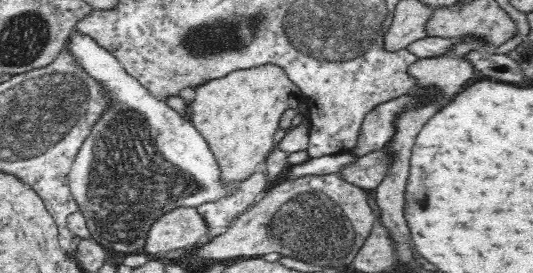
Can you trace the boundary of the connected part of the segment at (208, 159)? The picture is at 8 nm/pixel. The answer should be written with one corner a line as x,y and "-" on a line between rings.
76,26
71,29
63,48
79,69
100,83
107,95
107,108
92,124
68,175
70,193
85,217
92,240
107,251
123,255
145,253
148,233
162,215
180,207
196,208
201,203
217,200
237,190
241,183
220,184
220,170
214,154
199,130
178,110
152,95
124,69
112,52
101,47
90,35
80,32

